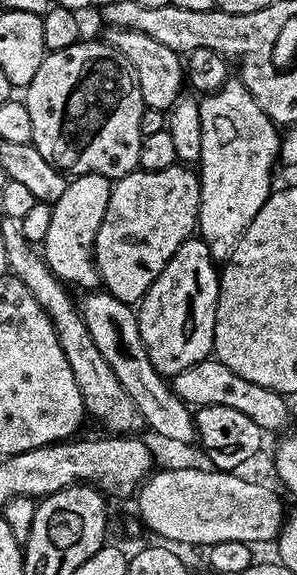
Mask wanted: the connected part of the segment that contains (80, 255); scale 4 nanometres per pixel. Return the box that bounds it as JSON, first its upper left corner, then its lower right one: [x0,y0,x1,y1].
[40,172,112,290]

